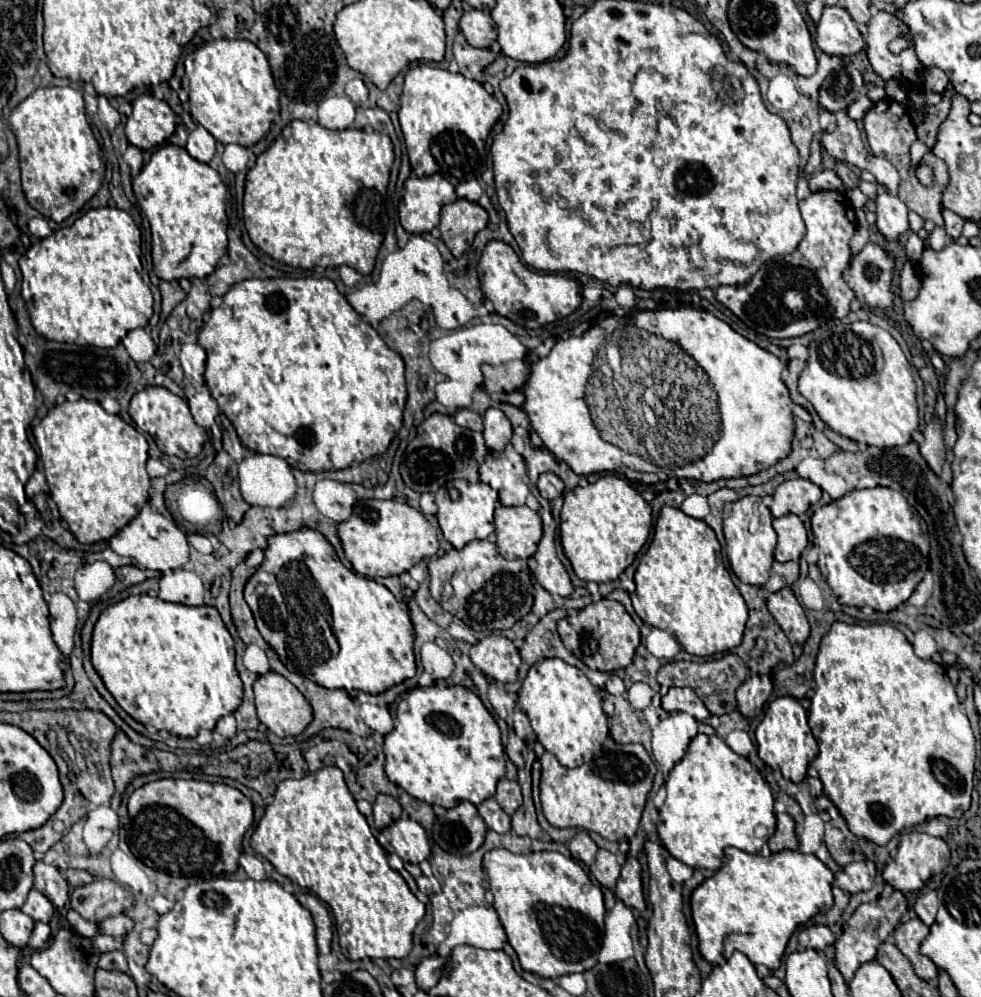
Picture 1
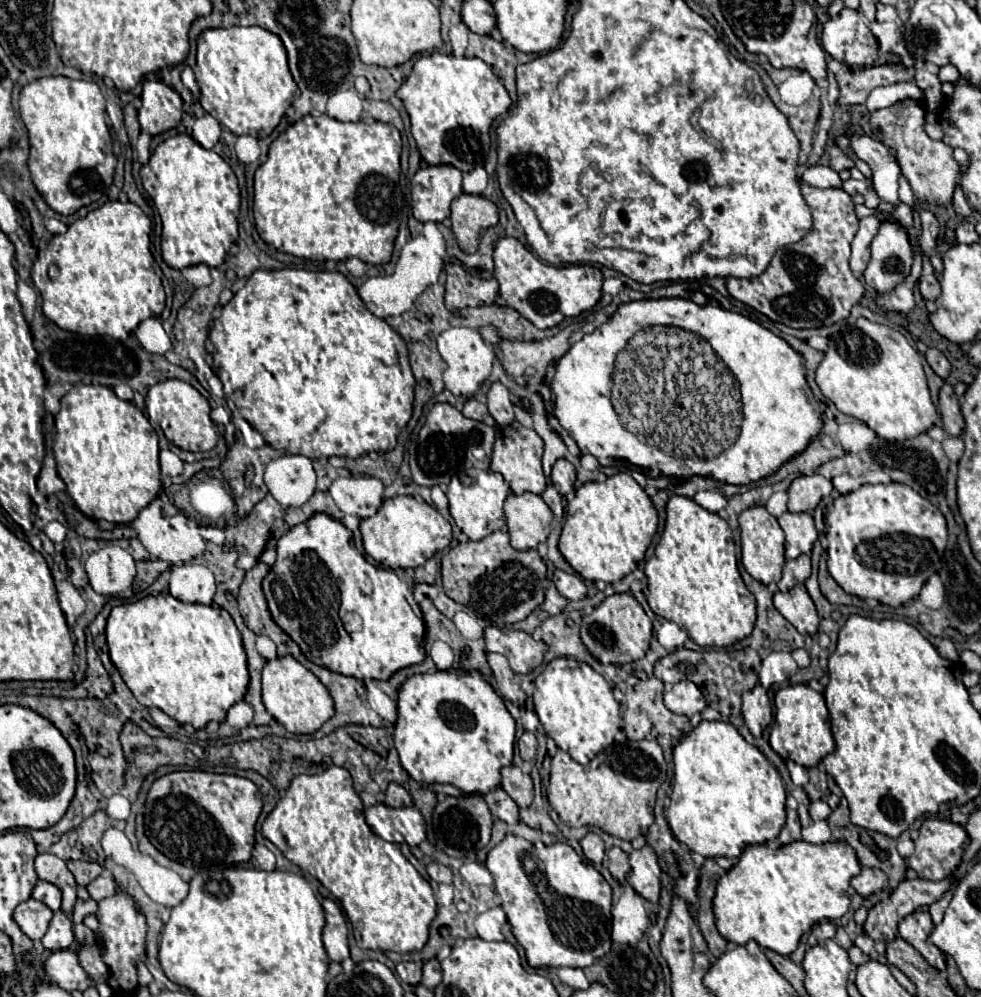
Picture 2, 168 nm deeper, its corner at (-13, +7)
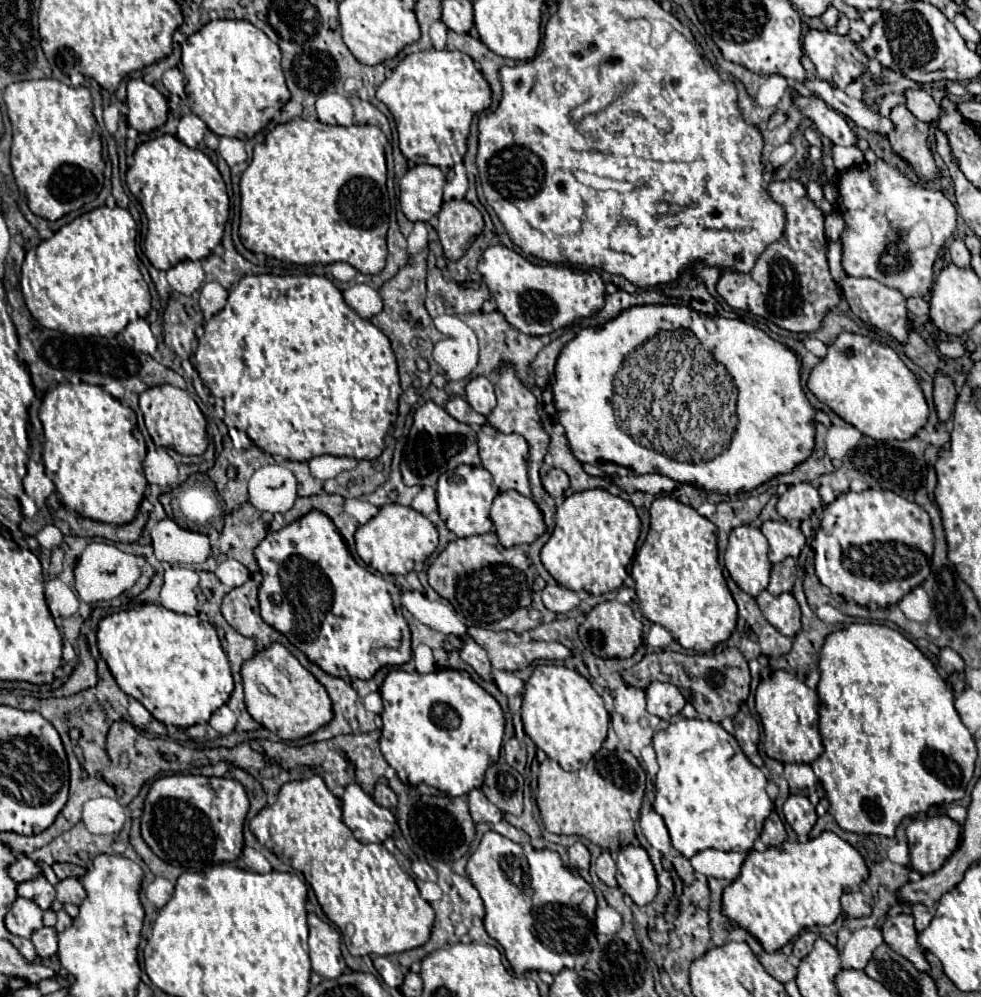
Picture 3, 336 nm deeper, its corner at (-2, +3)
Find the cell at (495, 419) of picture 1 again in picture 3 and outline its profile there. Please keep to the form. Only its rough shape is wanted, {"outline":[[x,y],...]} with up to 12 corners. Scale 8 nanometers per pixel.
{"outline":[[476,376],[466,384],[466,402],[482,416],[496,406],[494,386]]}

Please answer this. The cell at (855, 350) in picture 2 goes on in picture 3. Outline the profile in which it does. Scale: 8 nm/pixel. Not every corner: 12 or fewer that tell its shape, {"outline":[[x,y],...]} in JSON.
{"outline":[[842,332],[808,390],[874,440],[928,420],[890,346]]}

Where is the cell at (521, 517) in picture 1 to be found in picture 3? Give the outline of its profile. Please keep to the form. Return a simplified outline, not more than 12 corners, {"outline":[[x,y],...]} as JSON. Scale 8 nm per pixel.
{"outline":[[516,490],[496,496],[490,520],[504,548],[546,532],[540,508]]}

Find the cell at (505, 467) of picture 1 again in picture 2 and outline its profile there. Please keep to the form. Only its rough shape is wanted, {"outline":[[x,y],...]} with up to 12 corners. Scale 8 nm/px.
{"outline":[[519,422],[497,428],[491,470],[515,494],[541,494],[543,440]]}

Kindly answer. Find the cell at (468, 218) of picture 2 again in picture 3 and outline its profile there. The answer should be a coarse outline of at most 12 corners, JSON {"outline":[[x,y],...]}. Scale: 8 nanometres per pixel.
{"outline":[[466,200],[438,212],[438,238],[458,260],[482,232],[482,214]]}

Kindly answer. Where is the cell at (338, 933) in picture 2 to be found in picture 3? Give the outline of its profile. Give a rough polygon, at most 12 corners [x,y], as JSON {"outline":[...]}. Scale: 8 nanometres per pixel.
{"outline":[[308,914],[312,970],[326,980],[346,968],[338,930]]}

